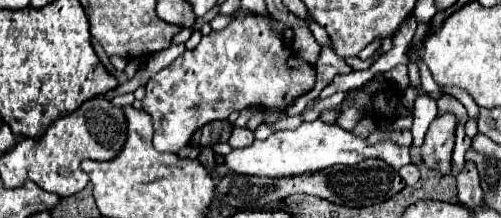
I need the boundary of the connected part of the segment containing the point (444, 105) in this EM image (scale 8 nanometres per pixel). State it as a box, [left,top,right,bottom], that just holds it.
[438,94,468,122]

